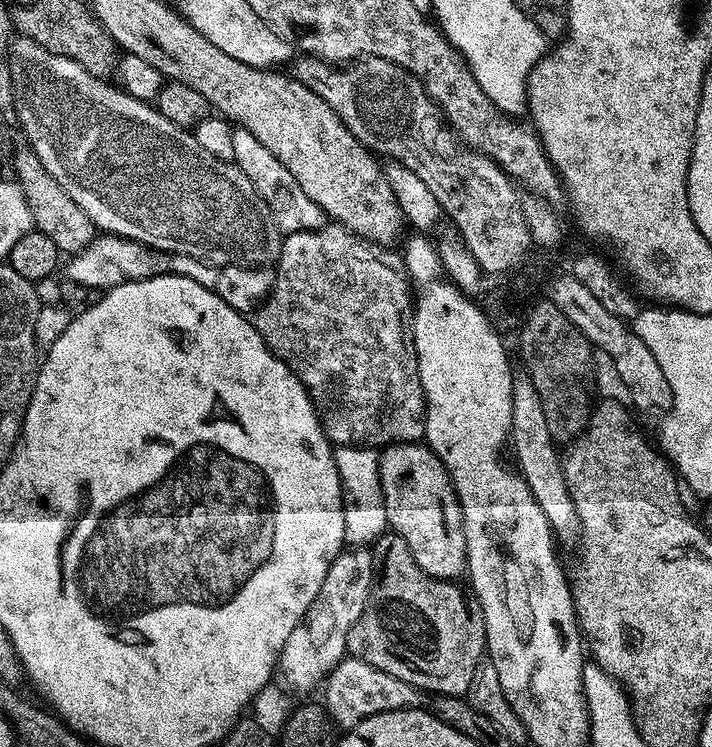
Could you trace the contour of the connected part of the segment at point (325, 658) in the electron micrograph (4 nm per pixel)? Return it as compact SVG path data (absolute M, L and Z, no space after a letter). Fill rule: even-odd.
M348 546L338 555L332 557L332 563L324 571L322 586L316 589L314 602L308 604L298 622L298 626L292 628L292 633L286 636L286 646L280 651L280 663L278 665L278 680L285 684L292 692L308 692L312 687L323 685L328 673L332 672L341 660L345 659L348 651L348 635L358 622L362 610L366 606L368 597L372 594L372 579L374 578L374 558L372 548L368 546Z

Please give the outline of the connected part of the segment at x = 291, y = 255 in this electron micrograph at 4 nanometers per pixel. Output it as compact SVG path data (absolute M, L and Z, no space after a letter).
M332 222L323 228L315 228L312 232L287 233L284 236L284 245L280 251L280 259L274 265L274 275L275 280L271 291L263 301L263 304L254 313L254 330L259 334L261 340L267 342L271 355L277 356L280 360L287 362L287 371L291 372L295 379L302 382L302 386L308 392L308 397L311 398L315 408L322 404L322 398L324 398L324 406L328 410L328 418L320 418L319 427L323 428L324 433L328 435L329 441L336 446L346 444L370 446L372 402L356 402L358 398L362 400L362 380L368 378L368 374L362 378L362 372L364 370L368 372L368 362L374 358L372 354L376 354L376 352L388 352L388 344L394 346L392 344L394 340L402 338L402 344L410 344L410 336L406 331L406 313L410 308L410 282L406 277L401 261L397 257L395 260L385 247L374 244L371 240L364 240L362 237L348 231L347 228Z

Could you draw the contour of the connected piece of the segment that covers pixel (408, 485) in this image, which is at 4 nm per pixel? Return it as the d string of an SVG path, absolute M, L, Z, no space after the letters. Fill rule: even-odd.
M393 442L387 445L380 452L380 481L389 529L401 536L406 546L410 546L414 562L418 562L418 566L435 580L459 581L468 567L464 519L460 513L460 503L456 501L456 492L452 488L452 479L431 448L420 442Z

